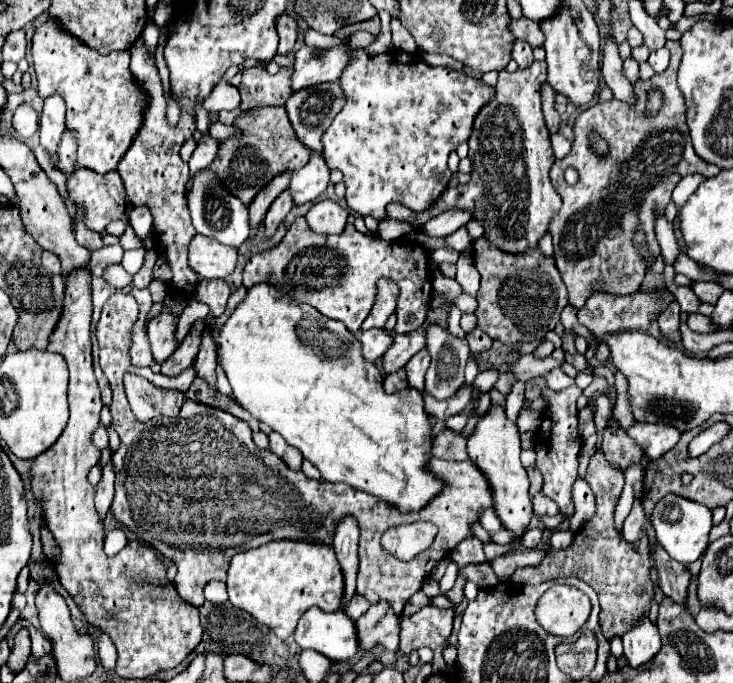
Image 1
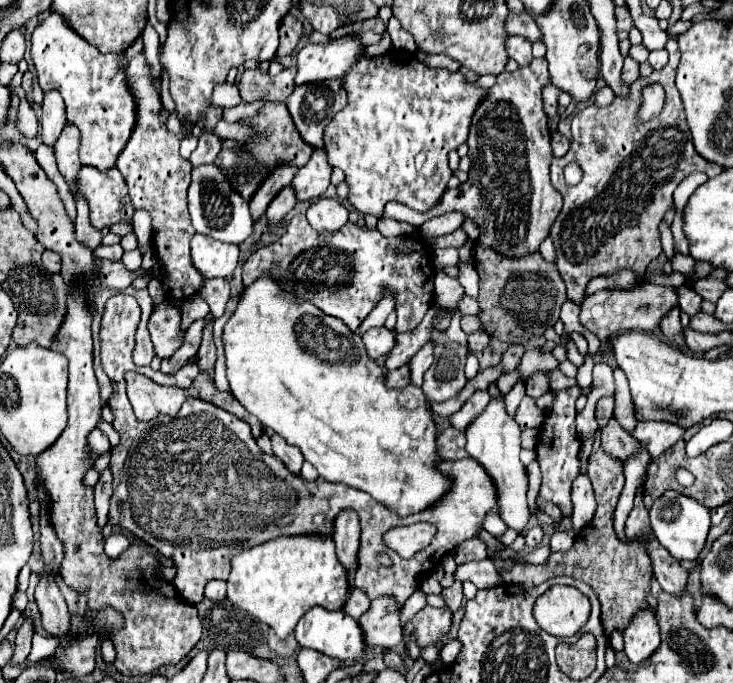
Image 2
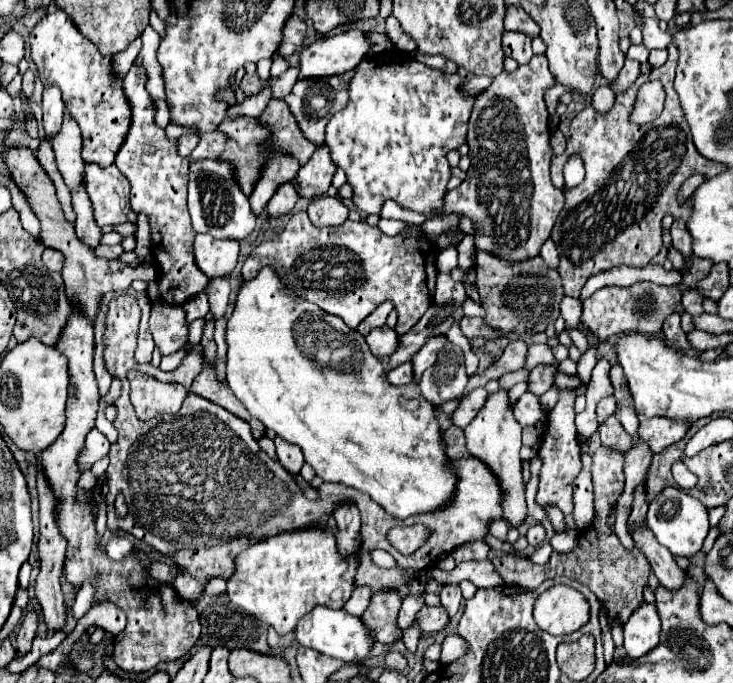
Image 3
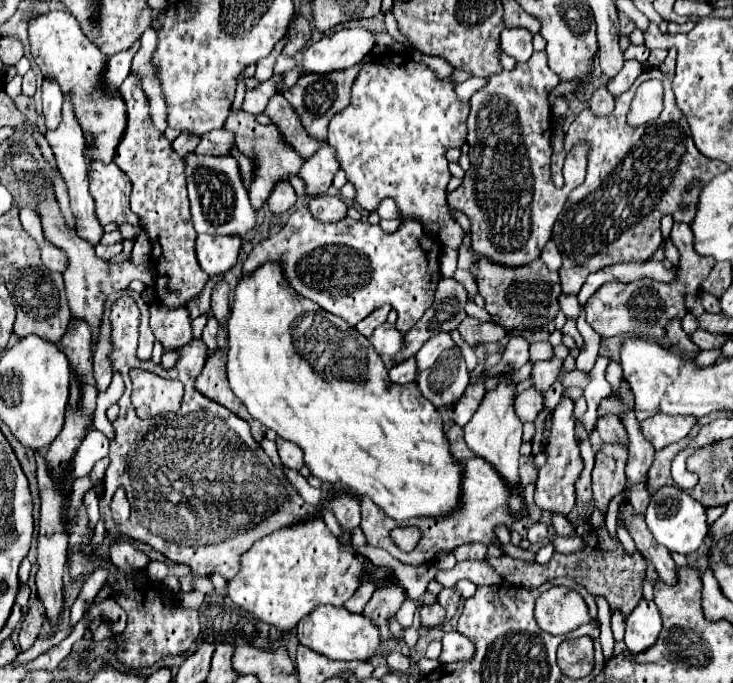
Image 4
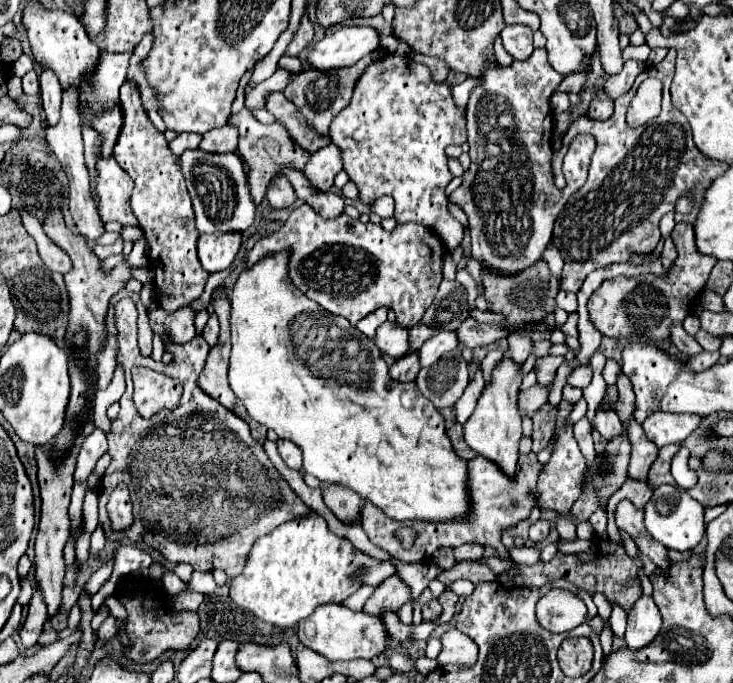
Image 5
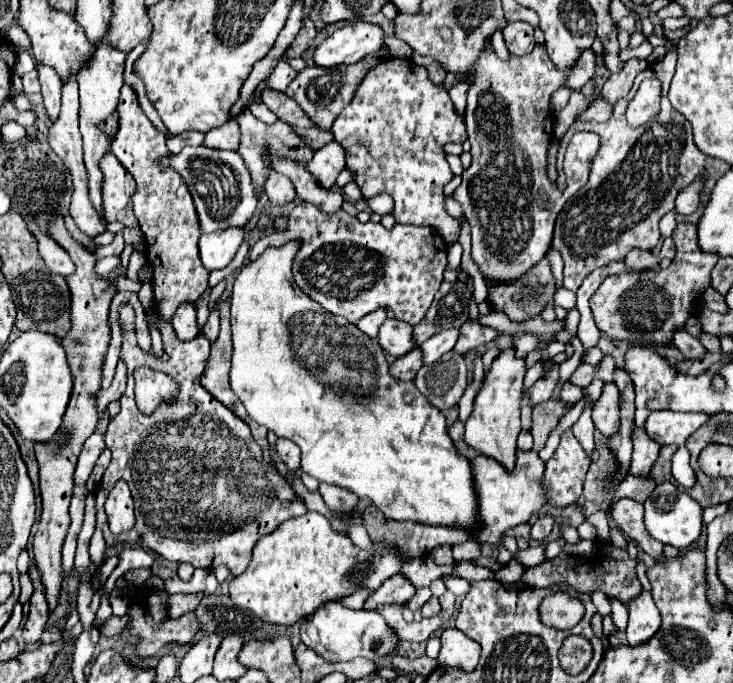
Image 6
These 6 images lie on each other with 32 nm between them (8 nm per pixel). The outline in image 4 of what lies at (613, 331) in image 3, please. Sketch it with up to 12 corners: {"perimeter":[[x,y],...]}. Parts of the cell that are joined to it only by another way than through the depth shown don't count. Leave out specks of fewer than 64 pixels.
{"perimeter":[[674,224],[672,282],[606,282],[586,302],[602,336],[662,340],[688,312],[712,258]]}

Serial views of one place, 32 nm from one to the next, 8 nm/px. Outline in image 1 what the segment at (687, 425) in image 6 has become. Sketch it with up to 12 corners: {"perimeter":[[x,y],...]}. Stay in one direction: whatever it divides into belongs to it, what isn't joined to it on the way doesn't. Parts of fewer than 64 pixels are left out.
{"perimeter":[[636,422],[626,430],[650,460],[676,446],[670,424]]}

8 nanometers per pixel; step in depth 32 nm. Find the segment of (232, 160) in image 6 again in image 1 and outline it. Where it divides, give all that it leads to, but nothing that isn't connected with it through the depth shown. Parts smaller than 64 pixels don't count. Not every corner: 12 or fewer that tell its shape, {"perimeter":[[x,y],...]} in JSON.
{"perimeter":[[210,168],[194,174],[196,232],[228,246],[250,236],[248,206]]}

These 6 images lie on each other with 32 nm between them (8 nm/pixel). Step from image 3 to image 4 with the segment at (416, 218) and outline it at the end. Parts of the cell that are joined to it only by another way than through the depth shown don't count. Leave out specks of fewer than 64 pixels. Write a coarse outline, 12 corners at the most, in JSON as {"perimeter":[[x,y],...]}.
{"perimeter":[[380,200],[380,218],[398,218],[394,200]]}

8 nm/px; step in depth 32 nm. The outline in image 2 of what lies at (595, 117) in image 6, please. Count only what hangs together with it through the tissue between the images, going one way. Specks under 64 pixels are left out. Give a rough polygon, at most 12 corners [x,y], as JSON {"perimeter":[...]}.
{"perimeter":[[609,86],[595,93],[595,105],[610,105],[615,94]]}

